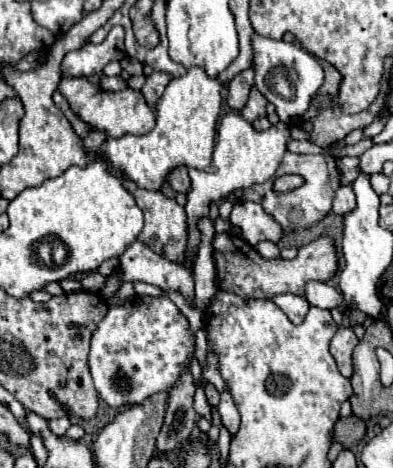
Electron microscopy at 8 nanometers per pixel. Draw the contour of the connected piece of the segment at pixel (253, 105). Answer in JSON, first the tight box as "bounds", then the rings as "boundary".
{"bounds":[241,86,267,122],"boundary":[[[253,86],[253,88],[251,88],[251,94],[249,94],[249,100],[247,100],[247,106],[241,110],[243,118],[249,120],[249,122],[253,122],[255,118],[267,114],[265,108],[267,108],[267,98]]]}

